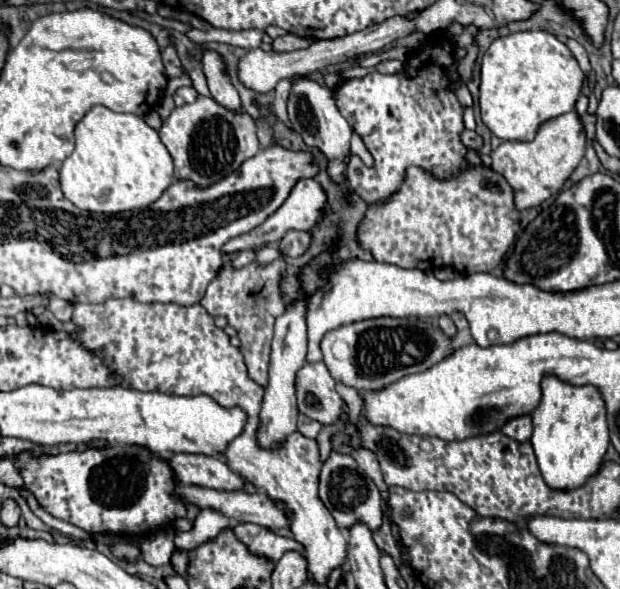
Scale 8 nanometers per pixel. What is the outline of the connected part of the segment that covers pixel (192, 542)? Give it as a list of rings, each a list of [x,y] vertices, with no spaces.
[[[203,509],[195,517],[189,531],[175,533],[175,547],[181,551],[191,551],[207,541],[213,541],[225,529],[233,529],[233,523],[227,517],[221,513],[211,513],[211,509]]]

